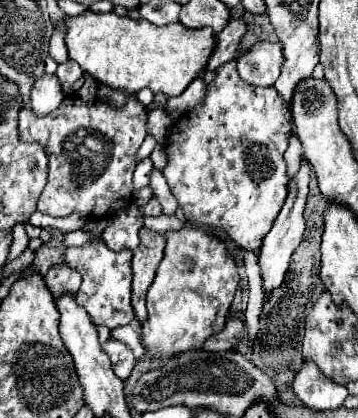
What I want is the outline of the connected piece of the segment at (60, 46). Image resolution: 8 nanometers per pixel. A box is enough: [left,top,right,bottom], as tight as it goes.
[50,26,68,64]

